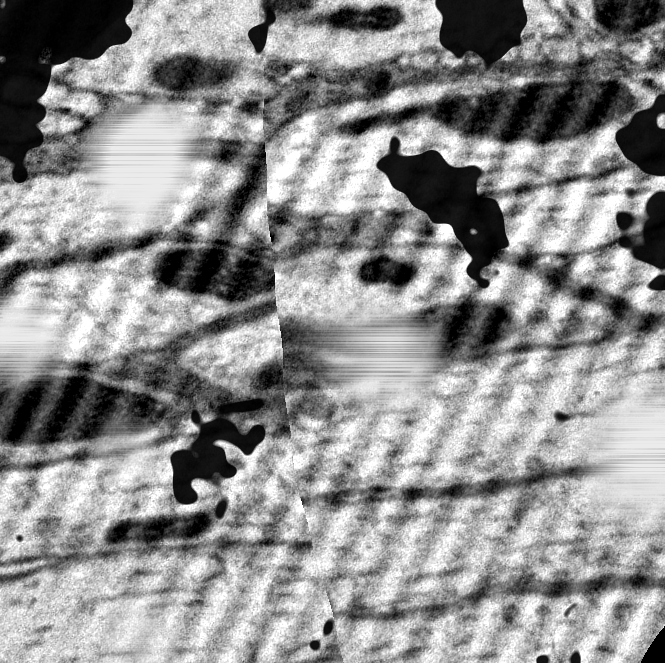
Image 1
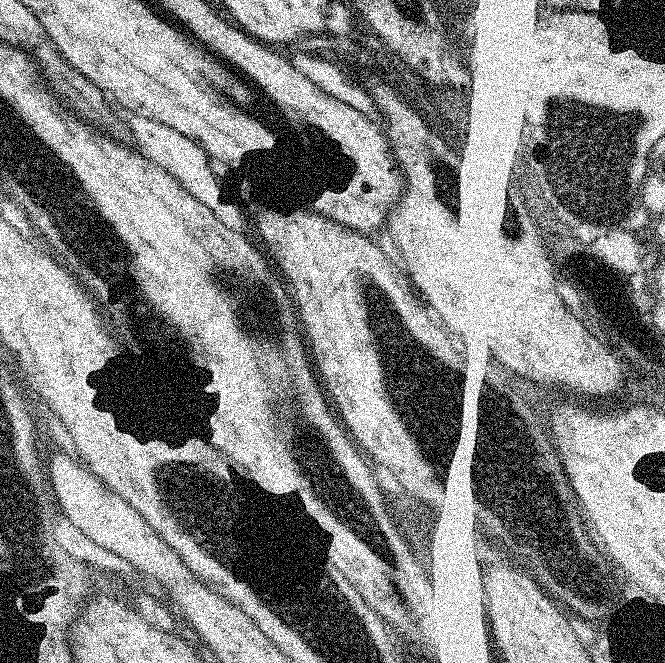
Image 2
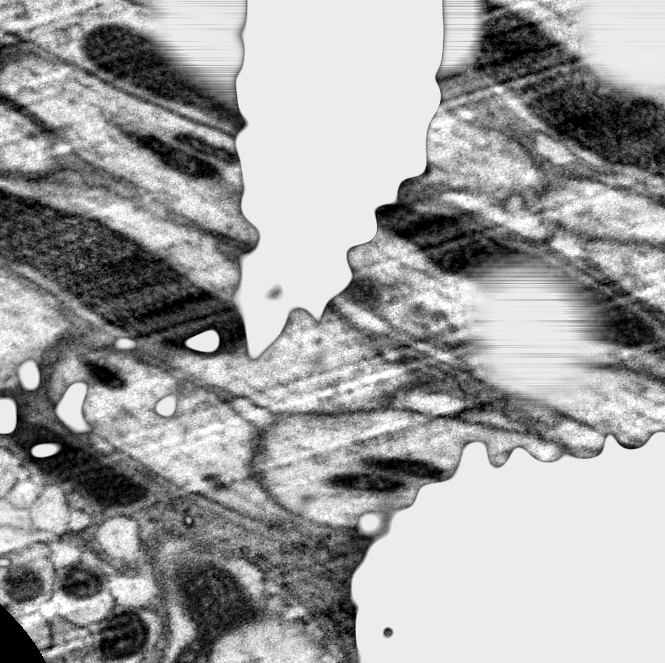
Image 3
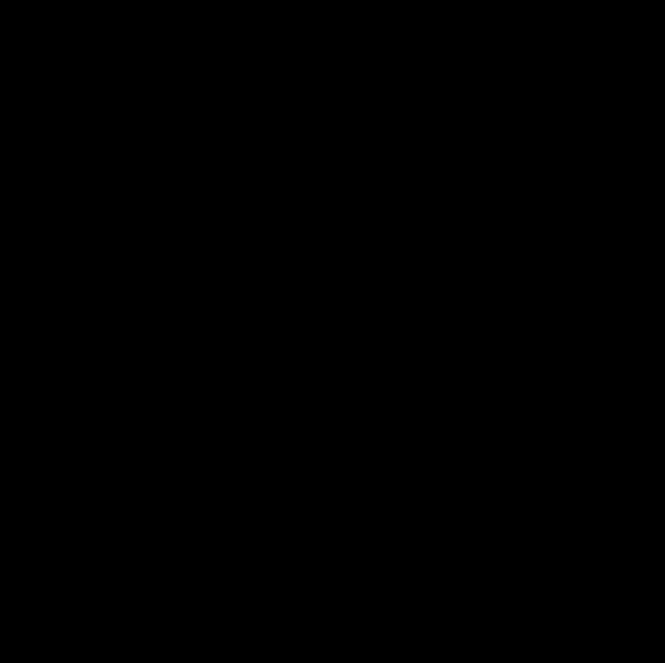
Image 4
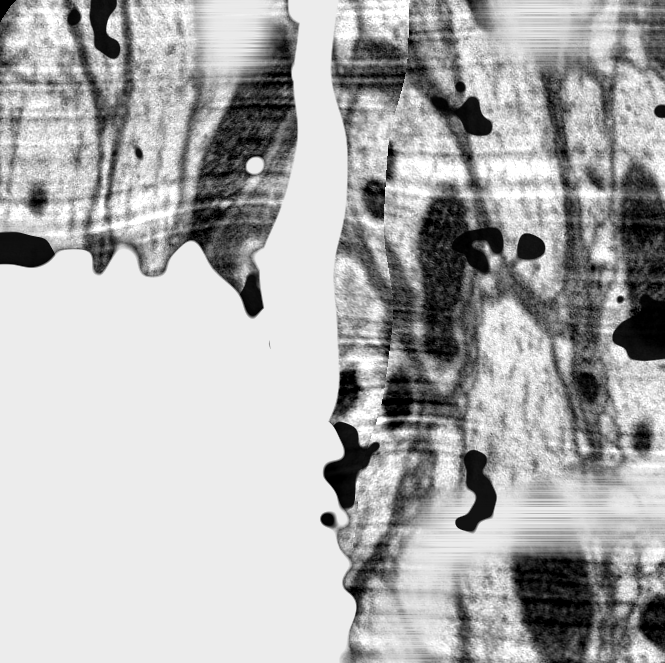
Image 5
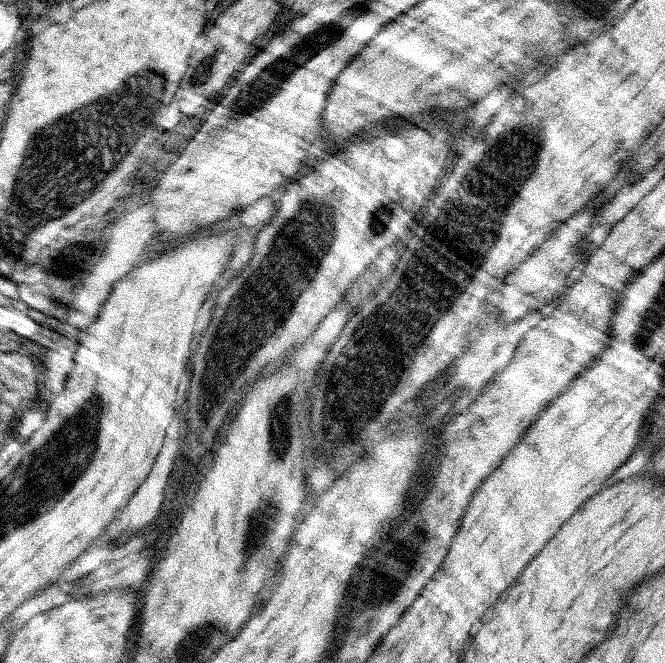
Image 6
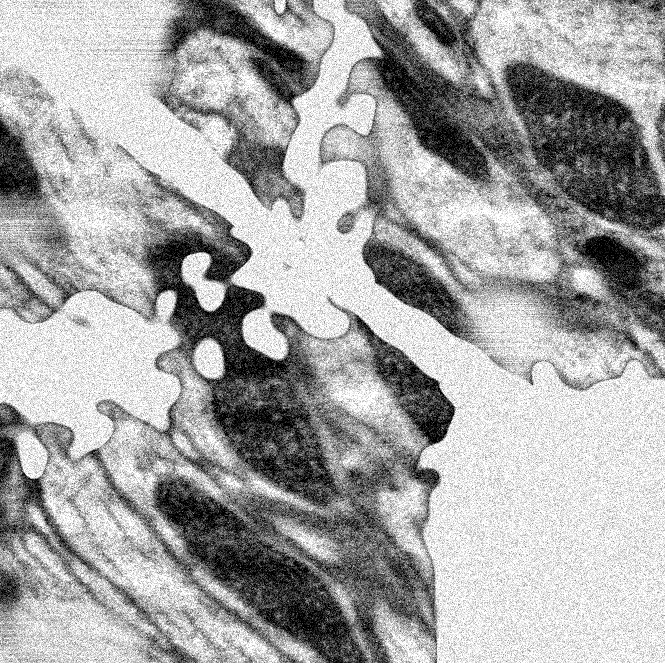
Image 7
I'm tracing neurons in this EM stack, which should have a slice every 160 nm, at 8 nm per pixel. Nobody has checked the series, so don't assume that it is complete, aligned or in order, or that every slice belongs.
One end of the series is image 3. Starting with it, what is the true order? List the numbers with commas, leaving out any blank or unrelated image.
3, 2, 7, 6, 5, 1

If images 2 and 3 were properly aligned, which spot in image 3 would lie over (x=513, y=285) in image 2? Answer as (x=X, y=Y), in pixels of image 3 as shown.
(x=192, y=449)

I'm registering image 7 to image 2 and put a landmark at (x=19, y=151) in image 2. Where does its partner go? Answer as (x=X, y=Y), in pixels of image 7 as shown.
(x=18, y=199)

